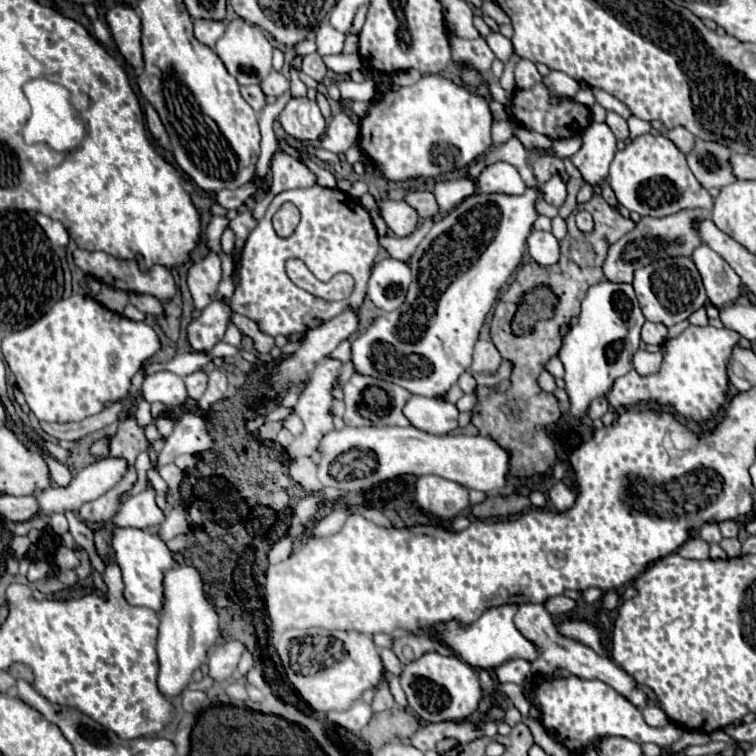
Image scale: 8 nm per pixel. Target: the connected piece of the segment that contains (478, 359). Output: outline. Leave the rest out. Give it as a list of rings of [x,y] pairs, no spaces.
[[[477,340],[475,352],[473,352],[473,372],[495,372],[501,364],[501,356],[491,340]]]

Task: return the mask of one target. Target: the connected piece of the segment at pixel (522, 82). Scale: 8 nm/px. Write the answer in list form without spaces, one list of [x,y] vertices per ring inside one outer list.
[[[521,58],[515,66],[515,86],[517,88],[531,88],[533,84],[541,82],[541,74],[537,72],[537,66],[531,60]]]

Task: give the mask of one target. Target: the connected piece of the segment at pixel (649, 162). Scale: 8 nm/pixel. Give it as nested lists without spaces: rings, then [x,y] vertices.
[[[647,132],[629,140],[623,150],[615,152],[607,180],[619,204],[639,216],[661,218],[685,208],[703,208],[707,212],[713,208],[713,198],[689,170],[685,154],[665,134],[653,136]]]

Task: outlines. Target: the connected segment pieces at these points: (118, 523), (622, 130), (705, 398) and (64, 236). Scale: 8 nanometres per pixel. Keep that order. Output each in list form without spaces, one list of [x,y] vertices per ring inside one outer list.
[[[147,488],[143,492],[139,492],[137,496],[131,496],[117,512],[117,516],[113,516],[113,530],[117,528],[145,528],[151,524],[159,524],[165,516],[159,510],[159,506],[155,504],[155,496],[157,492],[153,488]]]
[[[607,112],[607,120],[605,124],[611,128],[611,132],[619,138],[619,140],[627,140],[629,138],[629,130],[627,130],[627,122],[615,114],[615,112]]]
[[[689,326],[683,330],[677,338],[667,342],[667,354],[663,358],[663,366],[657,374],[653,376],[639,376],[635,370],[625,374],[623,378],[617,378],[613,388],[607,392],[607,400],[613,408],[617,406],[637,406],[641,402],[659,402],[659,404],[671,404],[677,412],[681,412],[687,418],[693,420],[707,420],[723,402],[725,402],[725,392],[727,392],[727,372],[725,366],[729,362],[731,346],[739,342],[739,334],[727,328],[713,328],[713,326]]]
[[[37,214],[35,220],[37,220],[39,226],[45,230],[47,238],[51,240],[53,246],[67,246],[69,234],[67,234],[67,230],[65,230],[65,226],[63,226],[61,222],[57,222],[57,220],[53,220],[53,218],[45,216],[45,214]]]

